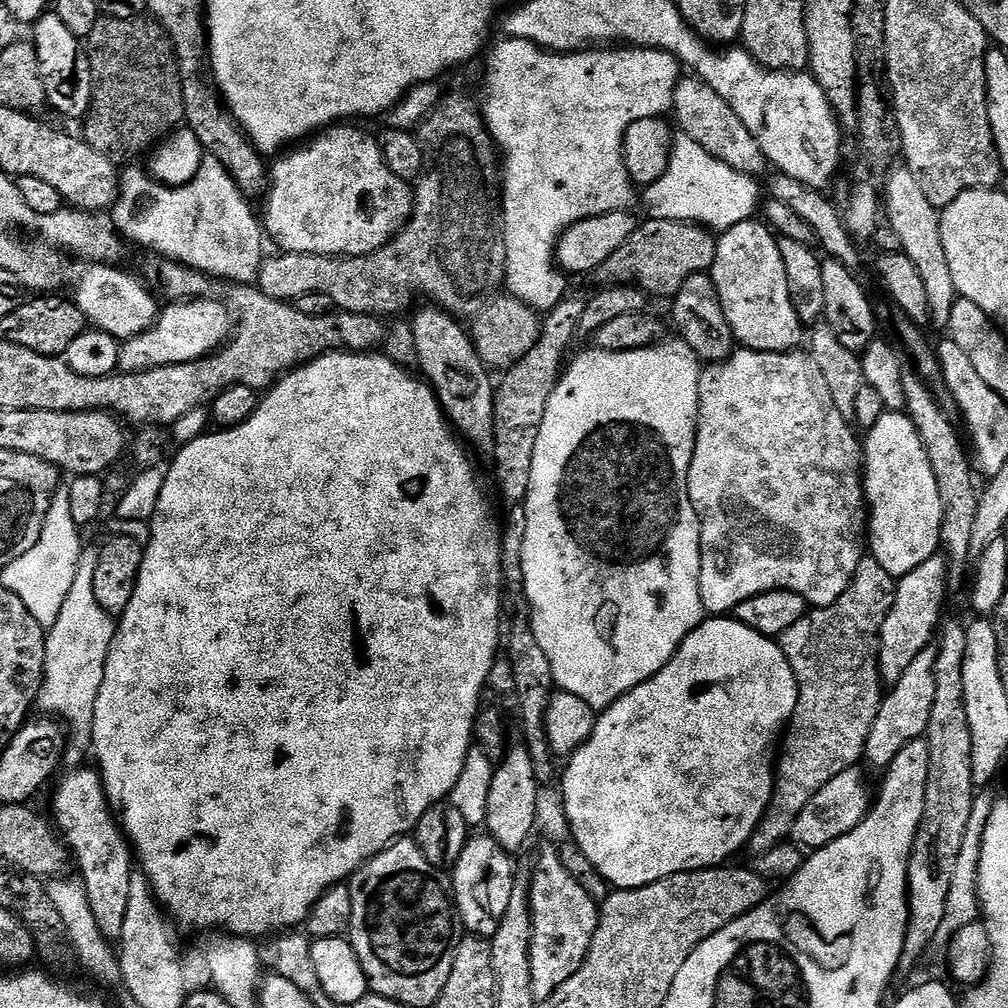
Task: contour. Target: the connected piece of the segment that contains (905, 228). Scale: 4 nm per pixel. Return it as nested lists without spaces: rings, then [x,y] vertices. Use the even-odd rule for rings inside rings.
[[[907,166],[889,171],[886,179],[888,185],[882,188],[882,196],[886,201],[886,224],[893,227],[902,238],[901,252],[906,254],[906,258],[910,258],[910,262],[914,262],[914,266],[918,266],[918,274],[922,274],[926,298],[930,298],[931,323],[937,324],[940,330],[947,329],[950,310],[954,310],[954,302],[958,297],[954,277],[950,275],[950,262],[946,262],[946,246],[942,246],[940,212],[930,202],[930,198],[922,194],[918,178],[914,178]]]

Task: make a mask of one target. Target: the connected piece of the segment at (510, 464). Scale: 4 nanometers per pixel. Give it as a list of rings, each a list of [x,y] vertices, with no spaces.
[[[576,292],[565,295],[551,312],[543,317],[540,326],[540,340],[525,356],[503,373],[504,381],[499,381],[495,389],[496,405],[496,484],[500,487],[500,500],[504,503],[502,512],[502,535],[500,538],[500,561],[504,567],[506,588],[516,592],[524,585],[522,574],[522,542],[526,538],[526,498],[530,490],[530,466],[534,458],[534,442],[538,442],[538,430],[546,414],[546,402],[554,394],[556,383],[562,375],[564,347],[568,340],[576,338],[580,331],[582,314],[586,311],[589,297]]]

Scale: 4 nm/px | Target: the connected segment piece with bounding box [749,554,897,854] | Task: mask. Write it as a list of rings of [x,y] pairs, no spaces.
[[[871,554],[865,555],[850,586],[836,604],[828,608],[812,608],[779,636],[778,643],[794,670],[800,693],[794,714],[782,736],[771,802],[749,840],[749,849],[754,850],[753,853],[765,852],[785,841],[790,832],[790,821],[805,808],[812,795],[822,786],[826,786],[830,778],[861,763],[866,738],[870,738],[870,726],[874,726],[874,718],[878,718],[882,699],[878,655],[880,627],[883,626],[886,614],[896,597],[896,586],[897,581],[893,576],[886,574],[886,570],[878,566]]]

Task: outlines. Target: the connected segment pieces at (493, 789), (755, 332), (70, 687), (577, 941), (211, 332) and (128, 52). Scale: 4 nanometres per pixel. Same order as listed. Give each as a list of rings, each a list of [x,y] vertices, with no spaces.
[[[524,746],[509,747],[502,759],[495,765],[490,782],[490,798],[486,802],[487,835],[492,836],[510,854],[516,851],[534,836],[535,810],[541,785],[534,774],[534,762]]]
[[[751,218],[721,231],[710,275],[722,302],[722,314],[726,314],[726,322],[730,322],[732,338],[737,345],[759,352],[790,352],[801,347],[800,339],[803,336],[805,339],[806,328],[794,310],[794,302],[790,302],[790,286],[786,286],[786,266],[782,266],[780,241],[768,224]]]
[[[81,551],[80,565],[74,574],[74,586],[70,586],[70,594],[66,594],[66,602],[62,602],[62,610],[54,626],[46,632],[44,684],[38,697],[39,707],[48,711],[45,713],[84,726],[92,723],[94,702],[102,686],[106,658],[110,654],[117,626],[114,617],[98,604],[98,594],[94,594],[94,572],[97,566],[95,551]]]
[[[544,846],[536,856],[536,869],[530,872],[532,901],[532,941],[530,942],[530,984],[538,1002],[549,1000],[558,986],[584,965],[600,921],[600,904],[563,864],[555,847]]]
[[[197,298],[194,300],[185,300],[183,302],[172,302],[167,305],[169,308],[159,313],[155,324],[147,328],[142,334],[134,338],[123,341],[120,344],[120,363],[118,365],[121,373],[126,372],[145,372],[154,370],[162,366],[171,364],[185,364],[201,360],[216,351],[229,339],[230,333],[234,328],[234,317],[227,304],[216,298]]]
[[[145,14],[138,18],[110,18],[101,15],[100,21],[94,26],[94,30],[90,30],[90,34],[86,38],[86,55],[90,63],[92,63],[92,81],[94,82],[94,94],[92,95],[92,108],[88,111],[87,116],[82,121],[82,138],[94,150],[98,150],[98,154],[109,156],[114,162],[120,160],[128,160],[124,162],[132,162],[135,156],[140,156],[148,147],[159,145],[169,134],[175,132],[185,123],[184,118],[184,99],[182,98],[182,82],[180,81],[180,67],[176,61],[176,52],[172,49],[170,38],[166,34],[166,30],[151,15]]]

